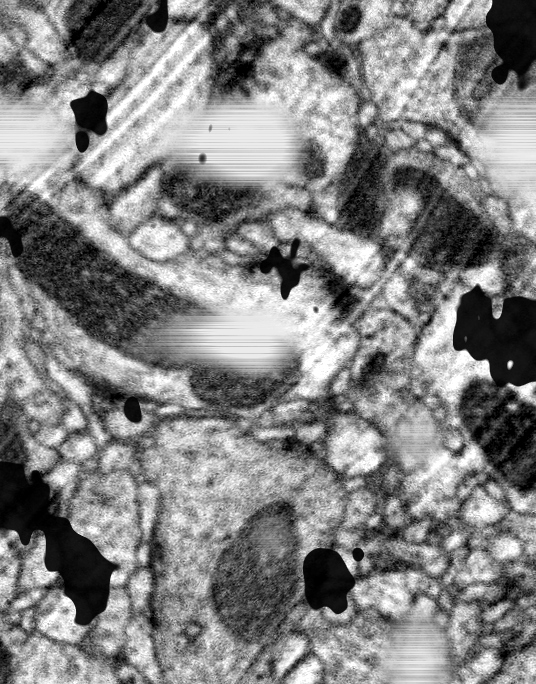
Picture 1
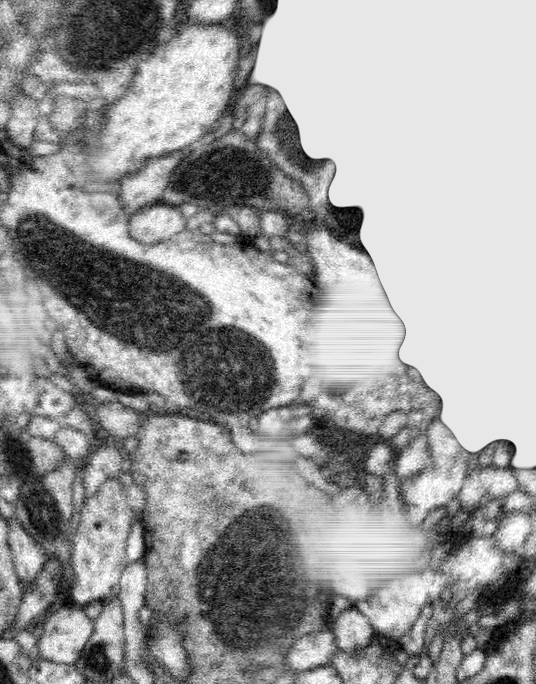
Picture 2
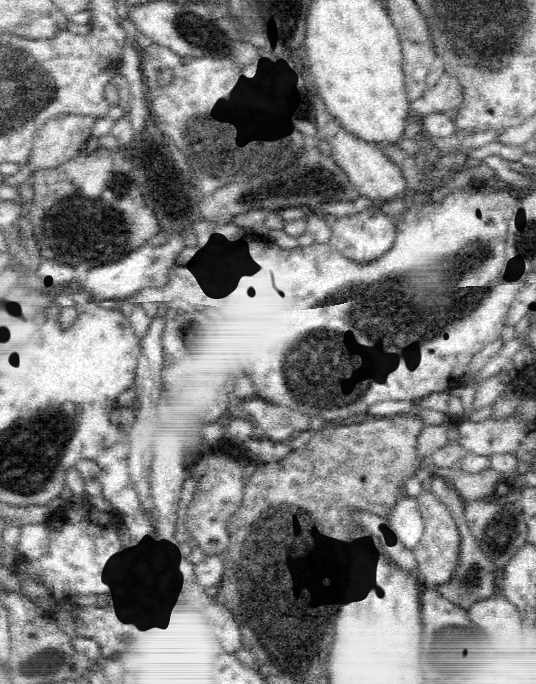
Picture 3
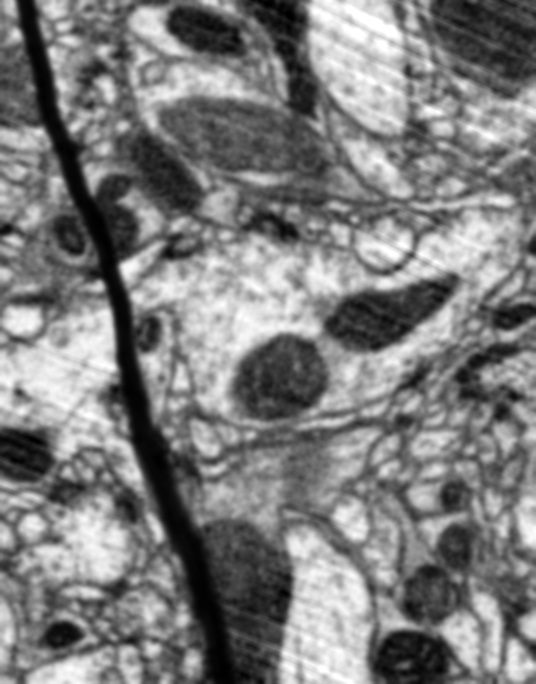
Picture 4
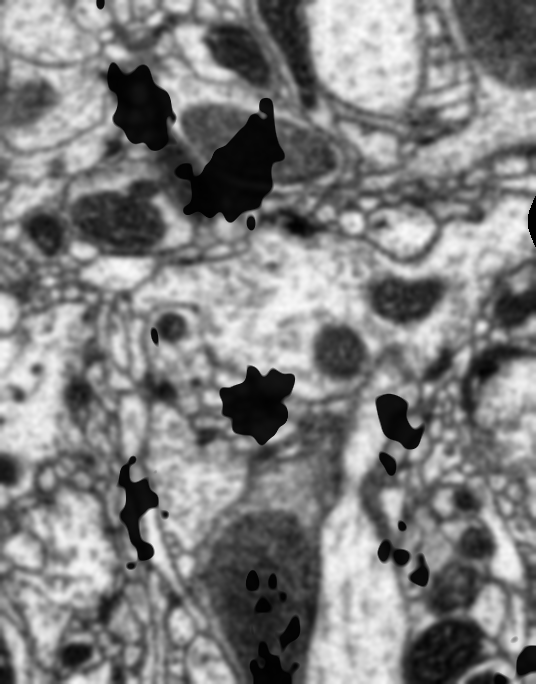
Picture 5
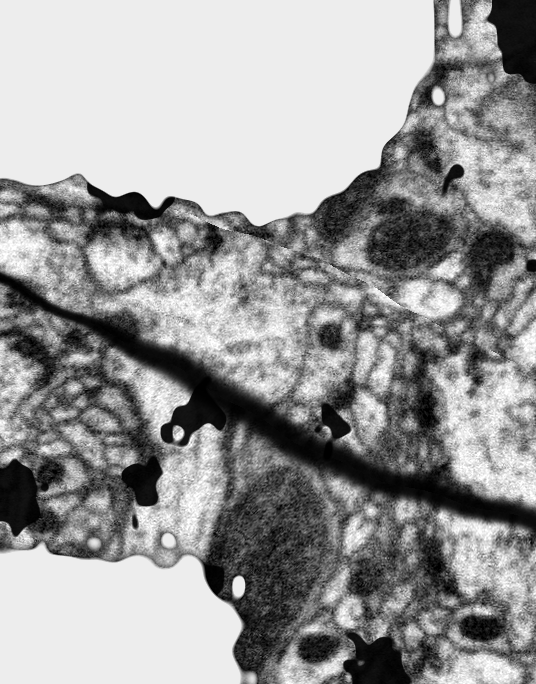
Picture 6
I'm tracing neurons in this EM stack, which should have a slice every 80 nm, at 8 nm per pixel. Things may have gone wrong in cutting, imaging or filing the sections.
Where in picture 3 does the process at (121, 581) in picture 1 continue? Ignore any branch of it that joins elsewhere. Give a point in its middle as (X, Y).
(437, 554)

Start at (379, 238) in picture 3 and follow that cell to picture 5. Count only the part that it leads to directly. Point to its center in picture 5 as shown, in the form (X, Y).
(405, 231)

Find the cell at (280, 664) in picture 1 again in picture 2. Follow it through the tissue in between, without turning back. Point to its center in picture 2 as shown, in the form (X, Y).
(318, 649)

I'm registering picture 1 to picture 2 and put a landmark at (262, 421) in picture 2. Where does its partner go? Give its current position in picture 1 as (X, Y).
(281, 413)

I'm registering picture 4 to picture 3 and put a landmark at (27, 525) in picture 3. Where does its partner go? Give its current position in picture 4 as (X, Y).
(29, 510)

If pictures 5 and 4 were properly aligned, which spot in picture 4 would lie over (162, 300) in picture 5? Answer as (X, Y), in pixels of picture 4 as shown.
(143, 302)

